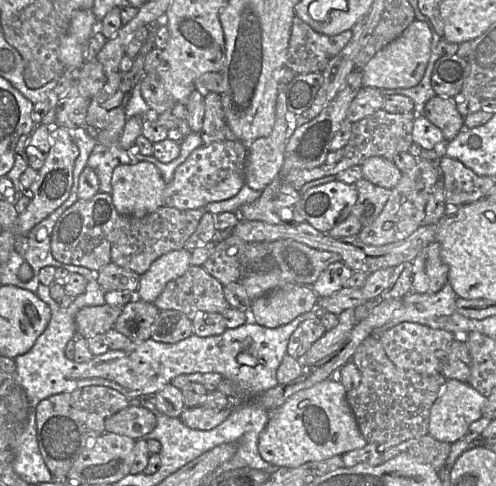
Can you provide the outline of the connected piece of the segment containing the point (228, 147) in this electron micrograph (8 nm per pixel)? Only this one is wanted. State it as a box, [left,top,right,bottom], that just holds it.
[164,140,247,210]

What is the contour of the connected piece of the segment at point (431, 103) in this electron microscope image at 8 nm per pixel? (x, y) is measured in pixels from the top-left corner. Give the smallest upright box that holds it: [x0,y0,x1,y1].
[424,95,464,143]

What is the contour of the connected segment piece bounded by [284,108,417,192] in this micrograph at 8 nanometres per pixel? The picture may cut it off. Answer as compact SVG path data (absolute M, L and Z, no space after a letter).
M383 108L374 114L352 123L351 136L348 143L343 148L342 159L335 166L323 164L313 169L294 169L284 176L285 183L291 185L296 191L308 182L326 176L337 175L346 169L359 165L361 166L367 159L379 156L393 161L394 157L401 152L408 152L413 143L412 130L416 118L414 112L408 113L388 113Z

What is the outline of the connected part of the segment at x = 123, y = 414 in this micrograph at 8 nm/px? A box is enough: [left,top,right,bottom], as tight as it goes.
[105,403,157,440]

